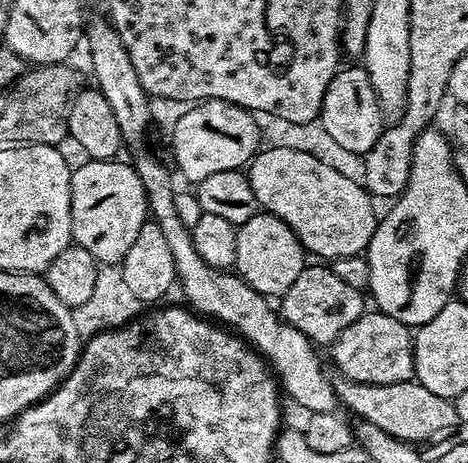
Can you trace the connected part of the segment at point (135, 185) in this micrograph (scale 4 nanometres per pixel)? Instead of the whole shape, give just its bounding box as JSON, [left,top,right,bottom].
[71,160,147,267]

